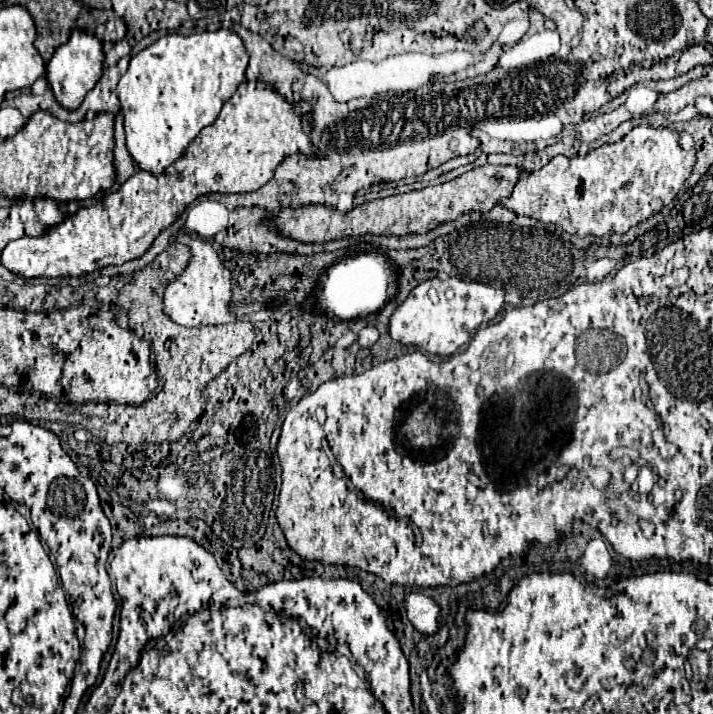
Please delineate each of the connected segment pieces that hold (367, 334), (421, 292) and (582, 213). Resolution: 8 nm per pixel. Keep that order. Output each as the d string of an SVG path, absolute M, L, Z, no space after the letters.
M366 326L364 330L360 330L360 334L358 334L358 342L360 342L360 346L372 346L374 342L378 340L378 330L374 328L374 326Z
M432 278L418 284L406 302L396 308L390 318L390 336L402 344L412 344L432 356L450 356L460 346L464 346L476 328L488 324L504 306L504 292L480 284L464 282L460 278Z
M650 124L636 126L628 132L622 140L614 144L604 144L596 150L590 150L584 156L556 156L544 168L536 172L522 172L520 180L514 186L512 196L504 198L500 204L516 214L524 214L536 218L540 222L552 222L560 226L570 236L610 236L610 234L626 234L632 226L648 220L650 216L658 214L664 206L668 206L676 194L680 192L682 184L688 180L694 168L696 150L684 150L678 144L680 132L674 128L656 128Z

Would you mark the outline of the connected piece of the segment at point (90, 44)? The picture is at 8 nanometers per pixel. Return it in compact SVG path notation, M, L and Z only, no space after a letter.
M74 30L72 36L70 36L70 40L66 44L62 44L60 48L56 48L54 56L46 64L46 78L50 82L50 88L52 88L52 92L56 96L56 100L64 108L68 108L68 110L80 108L84 96L100 80L100 76L102 76L102 64L104 64L102 42L96 36L92 36L92 34L86 34L82 30Z

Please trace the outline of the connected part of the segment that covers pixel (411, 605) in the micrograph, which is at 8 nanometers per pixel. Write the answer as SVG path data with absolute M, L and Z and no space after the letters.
M410 592L404 600L408 620L420 630L422 634L429 636L440 630L440 606L422 592Z

